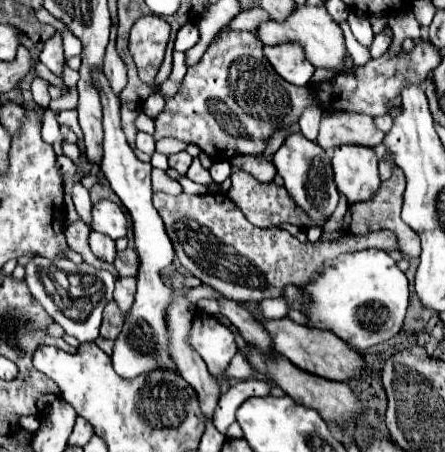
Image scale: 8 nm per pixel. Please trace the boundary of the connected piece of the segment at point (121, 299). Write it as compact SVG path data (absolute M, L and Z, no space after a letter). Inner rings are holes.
M119 278L115 282L115 294L113 294L113 298L115 298L115 302L117 302L125 316L129 314L133 298L135 298L135 284L137 284L135 278Z

